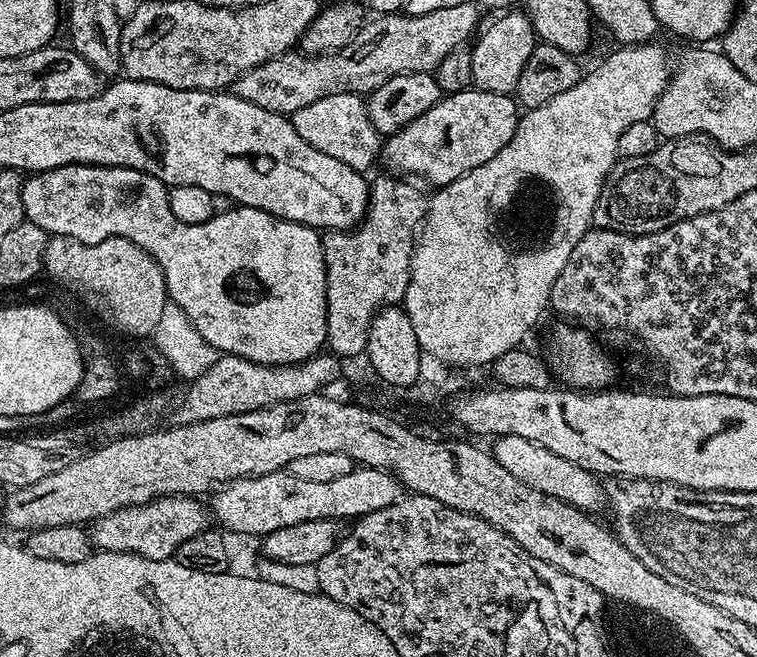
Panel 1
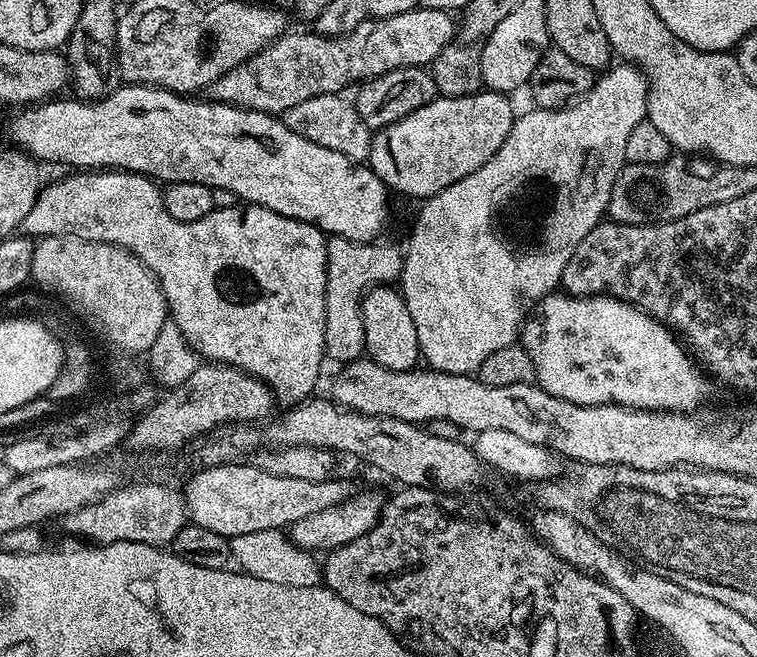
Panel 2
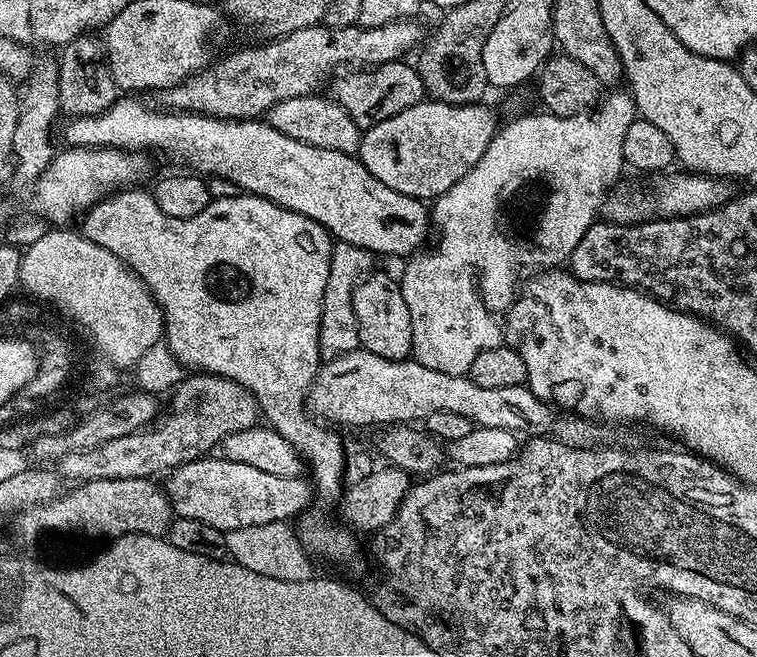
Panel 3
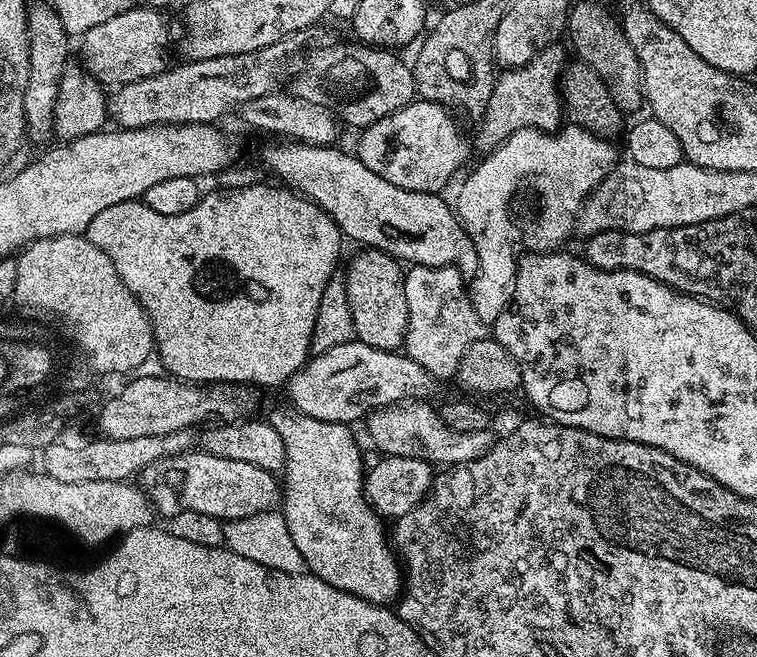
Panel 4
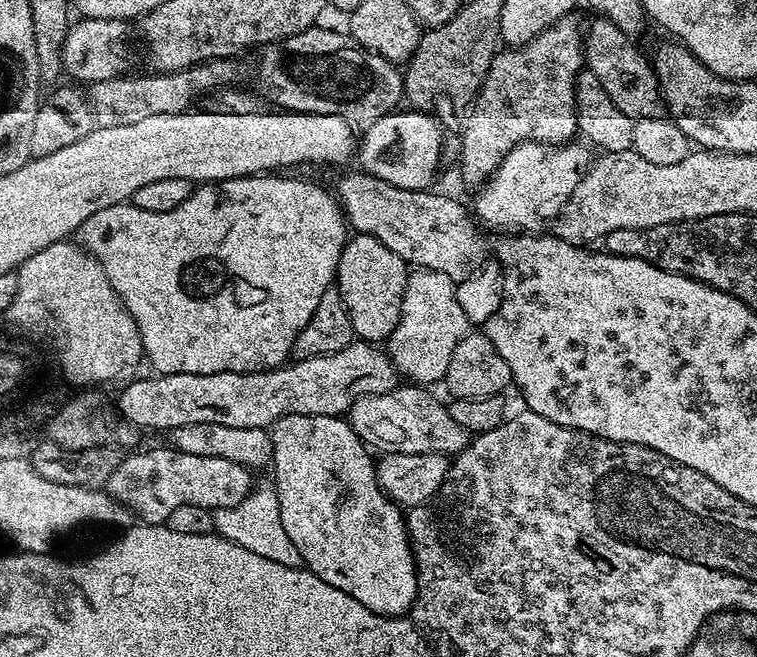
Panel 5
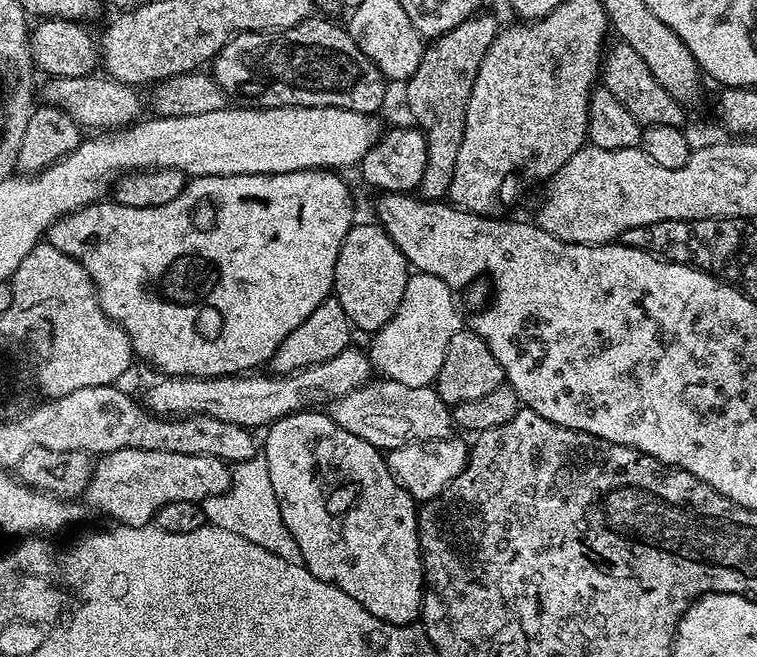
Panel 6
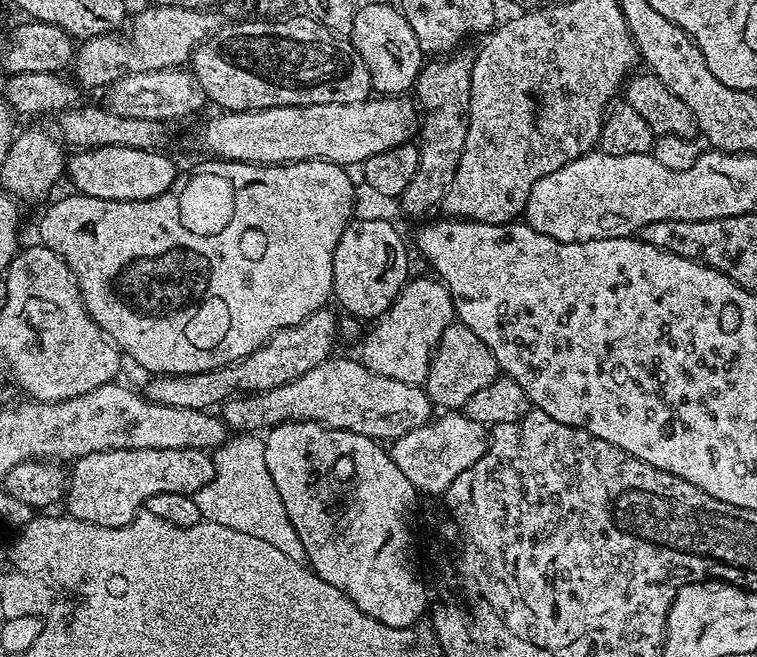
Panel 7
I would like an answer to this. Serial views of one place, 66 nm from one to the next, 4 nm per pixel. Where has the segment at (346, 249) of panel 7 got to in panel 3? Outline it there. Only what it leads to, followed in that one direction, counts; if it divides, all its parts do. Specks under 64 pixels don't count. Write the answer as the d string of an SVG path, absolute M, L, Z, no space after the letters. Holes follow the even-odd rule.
M373 270L352 291L354 318L358 322L360 347L378 358L407 360L412 356L412 331L410 310L406 310L406 298L400 293L400 282L395 275Z

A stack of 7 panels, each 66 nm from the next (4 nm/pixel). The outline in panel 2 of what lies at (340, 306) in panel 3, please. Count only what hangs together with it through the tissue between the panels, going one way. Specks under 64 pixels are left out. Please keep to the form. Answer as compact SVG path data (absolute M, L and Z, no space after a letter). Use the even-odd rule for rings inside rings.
M329 239L326 243L326 338L324 354L336 366L361 359L364 351L364 331L360 301L369 288L379 288L399 281L404 268L401 249L392 244L363 244L353 240Z

